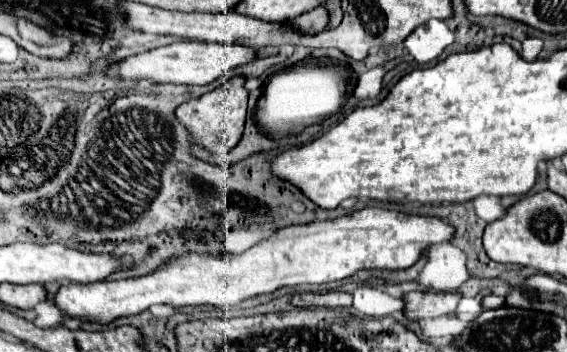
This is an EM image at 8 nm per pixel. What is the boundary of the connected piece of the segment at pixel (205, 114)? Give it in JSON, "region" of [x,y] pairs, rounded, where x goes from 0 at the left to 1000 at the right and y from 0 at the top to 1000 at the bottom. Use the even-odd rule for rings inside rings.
{"region":[[[409,216],[402,222],[392,244],[356,267],[346,284],[325,290],[314,313],[310,330],[314,341],[332,364],[332,375],[346,392],[353,392],[353,409],[381,438],[399,438],[406,432],[427,375],[430,375],[430,341],[434,341],[434,295],[437,295],[437,256],[430,250],[430,216]]]}

